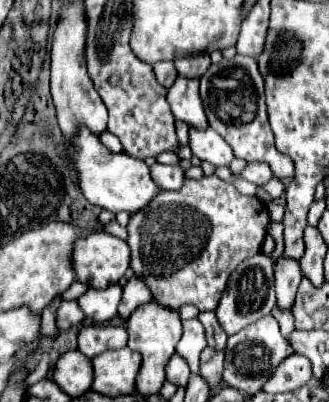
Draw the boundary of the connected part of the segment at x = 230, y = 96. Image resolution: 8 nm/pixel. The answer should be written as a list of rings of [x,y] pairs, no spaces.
[[[236,54],[236,58],[232,60],[212,64],[200,78],[200,98],[204,102],[208,124],[232,146],[236,158],[244,158],[246,162],[266,162],[270,164],[274,176],[280,180],[294,176],[292,160],[280,154],[274,146],[274,132],[270,130],[270,122],[266,116],[264,80],[254,58]]]

